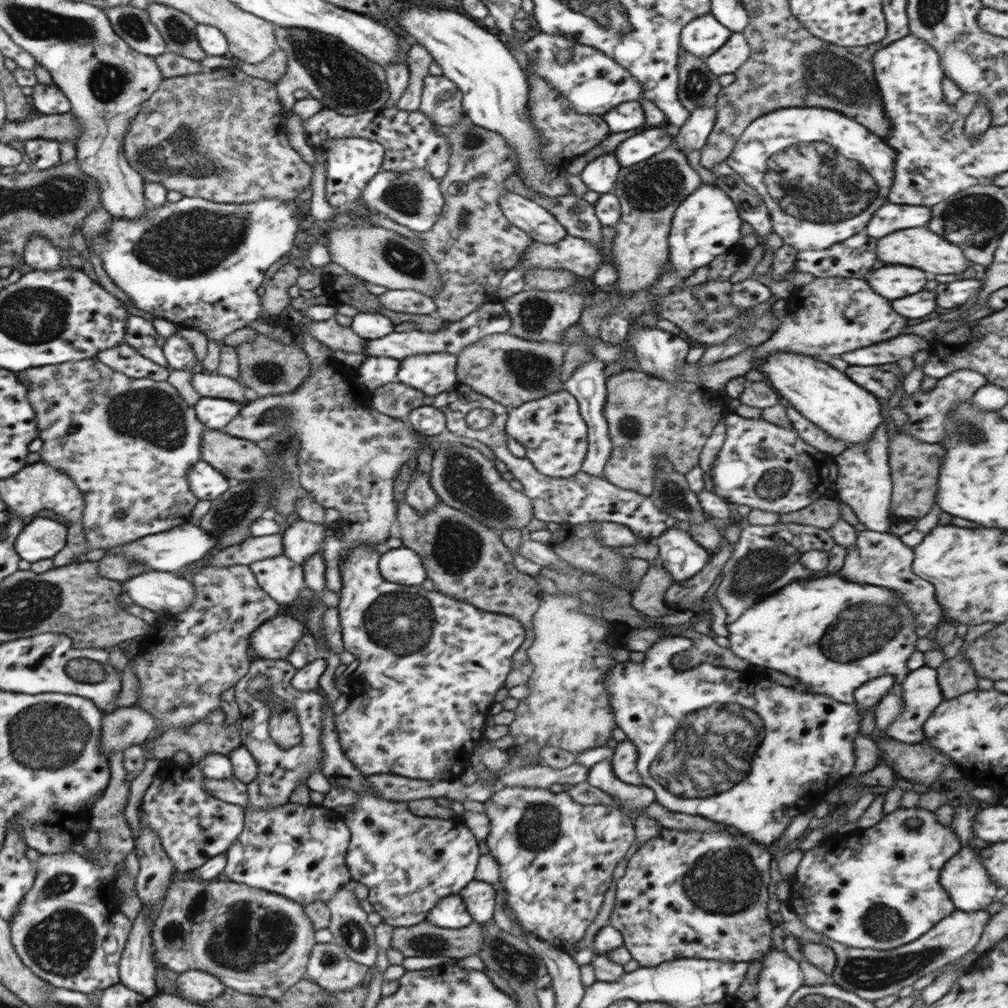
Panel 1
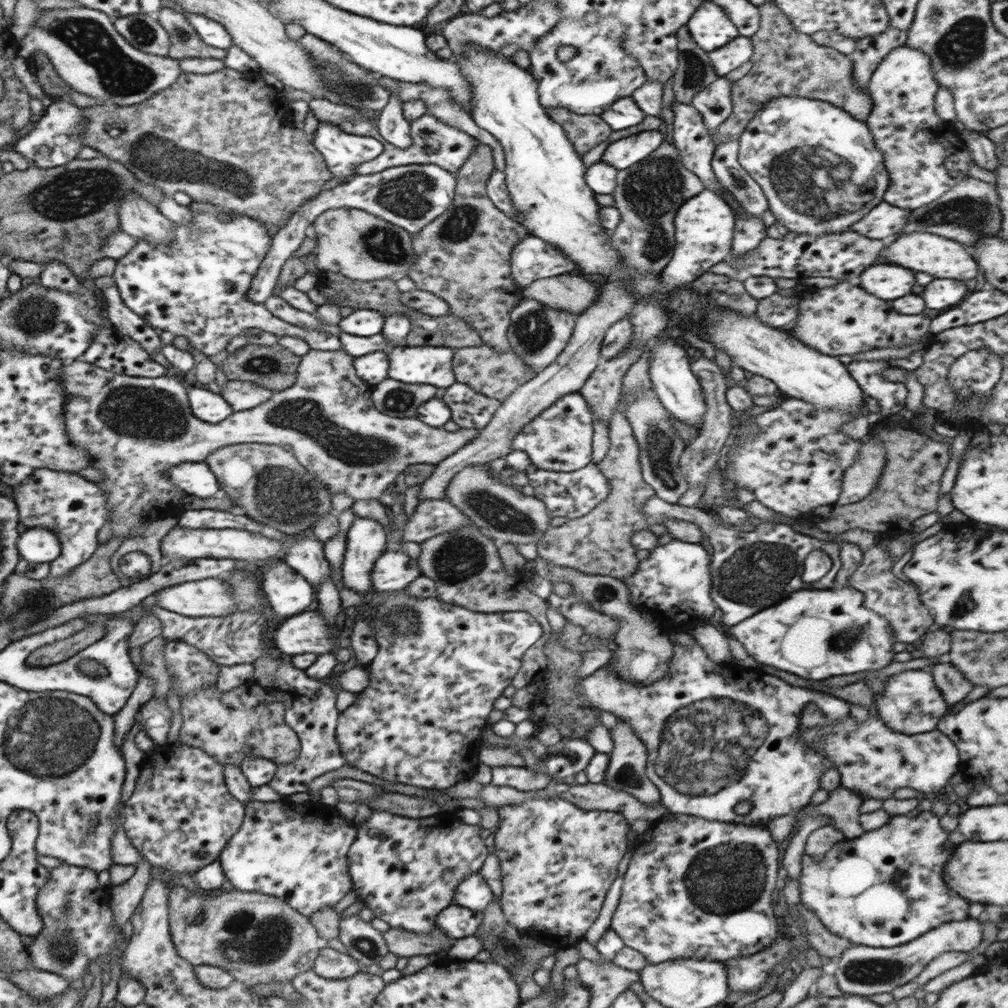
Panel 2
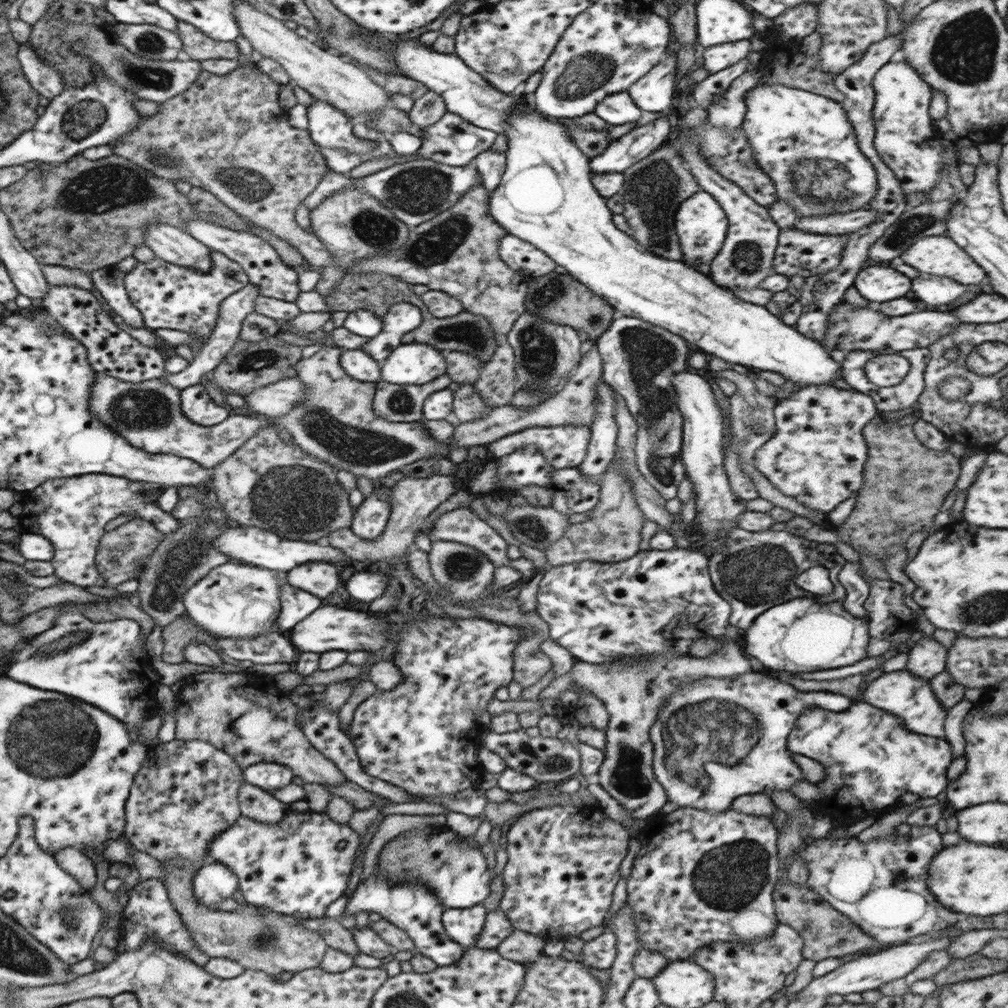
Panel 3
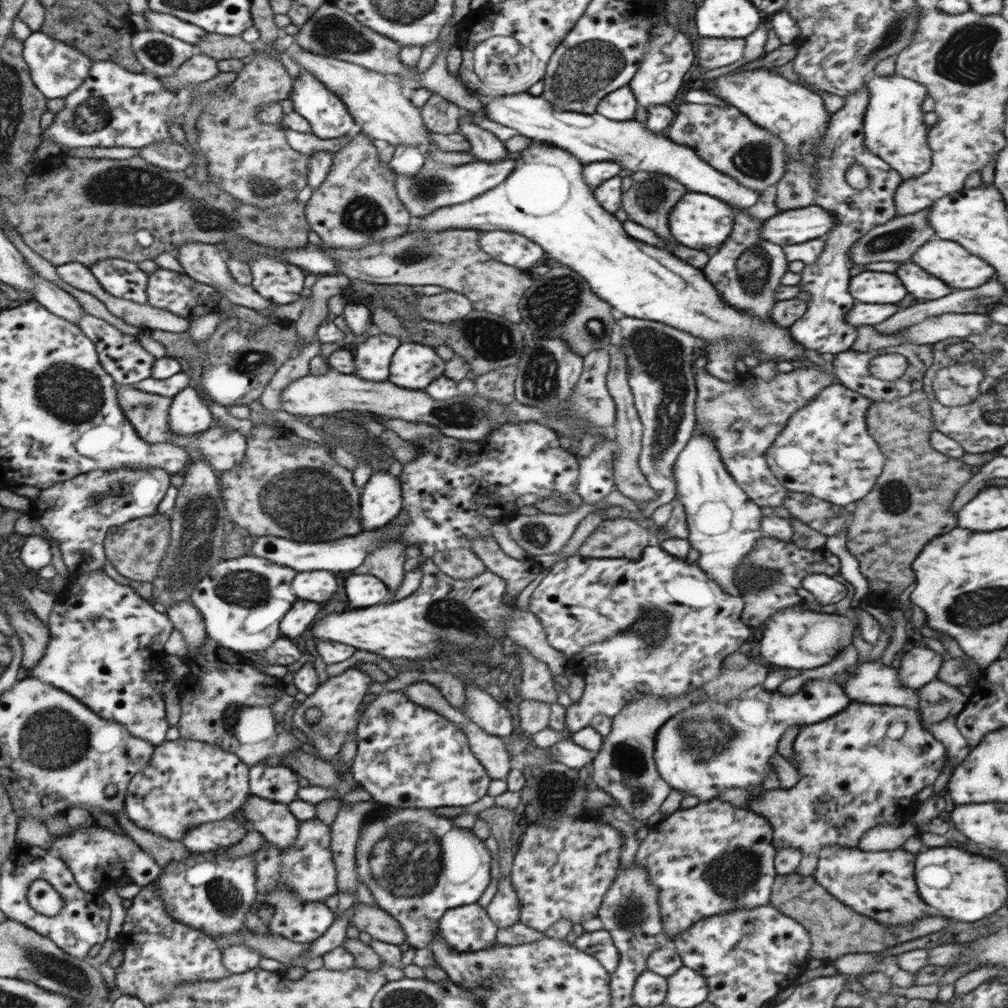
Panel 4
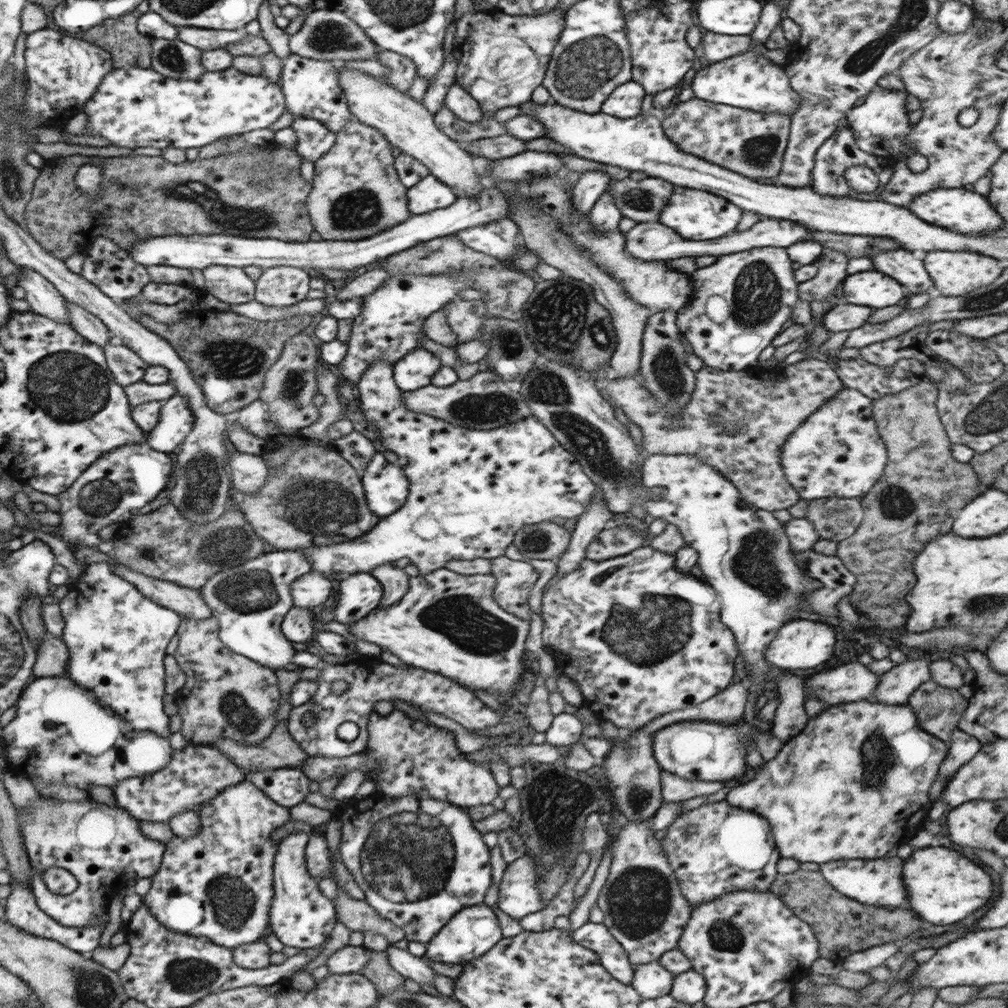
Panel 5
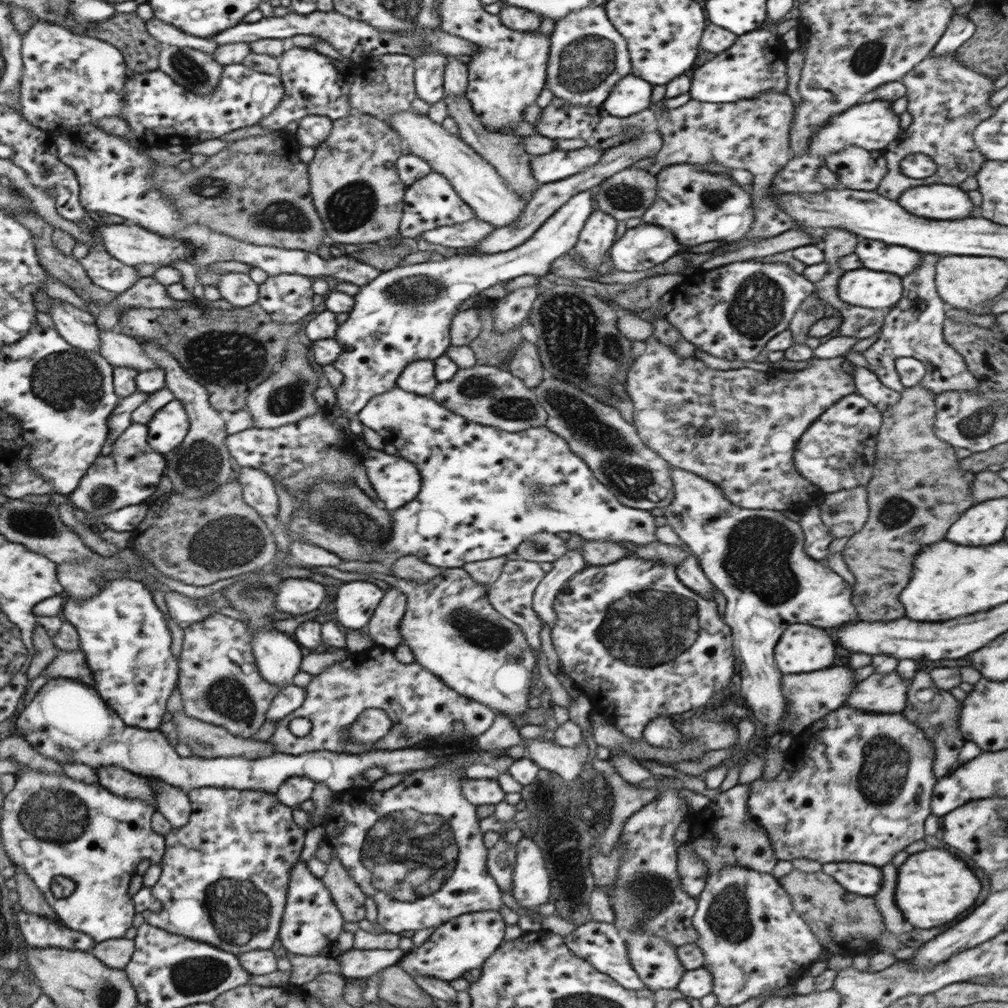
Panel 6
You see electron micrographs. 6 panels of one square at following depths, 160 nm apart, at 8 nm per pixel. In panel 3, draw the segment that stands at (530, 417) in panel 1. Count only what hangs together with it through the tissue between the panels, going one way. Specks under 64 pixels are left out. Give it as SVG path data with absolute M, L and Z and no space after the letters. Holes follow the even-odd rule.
M562 425L553 427L528 427L504 436L487 445L489 456L500 458L525 446L537 446L544 458L556 470L580 467L586 458L587 448L591 437L591 427L586 425Z

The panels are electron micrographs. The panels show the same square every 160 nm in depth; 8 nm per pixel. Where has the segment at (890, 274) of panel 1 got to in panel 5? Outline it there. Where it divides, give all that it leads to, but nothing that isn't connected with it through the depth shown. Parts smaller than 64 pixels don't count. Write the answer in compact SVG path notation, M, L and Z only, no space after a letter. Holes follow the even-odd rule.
M849 272L852 276L848 276L843 280L843 300L850 304L858 304L858 306L870 306L870 308L886 308L886 306L894 306L894 304L903 304L900 302L904 298L904 288L902 284L898 284L894 278L882 274L882 272Z

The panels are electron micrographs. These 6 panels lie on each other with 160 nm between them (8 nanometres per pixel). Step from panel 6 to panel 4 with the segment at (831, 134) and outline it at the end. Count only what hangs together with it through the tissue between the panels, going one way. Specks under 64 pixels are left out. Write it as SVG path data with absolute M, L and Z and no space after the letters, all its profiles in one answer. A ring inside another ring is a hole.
M891 74L872 76L866 82L869 103L863 120L865 149L879 156L889 164L903 179L917 178L930 170L932 151L926 142L928 127L924 123L922 103L927 97L927 88L912 80Z

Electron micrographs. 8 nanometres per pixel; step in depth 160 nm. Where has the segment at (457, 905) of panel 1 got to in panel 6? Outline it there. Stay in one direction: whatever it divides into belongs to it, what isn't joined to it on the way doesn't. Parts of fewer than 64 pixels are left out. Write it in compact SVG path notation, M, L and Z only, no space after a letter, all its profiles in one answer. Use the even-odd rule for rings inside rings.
M494 909L462 914L435 927L422 946L414 946L405 954L399 967L412 976L422 975L450 982L462 977L466 971L482 968L482 964L501 946L505 927L502 915Z

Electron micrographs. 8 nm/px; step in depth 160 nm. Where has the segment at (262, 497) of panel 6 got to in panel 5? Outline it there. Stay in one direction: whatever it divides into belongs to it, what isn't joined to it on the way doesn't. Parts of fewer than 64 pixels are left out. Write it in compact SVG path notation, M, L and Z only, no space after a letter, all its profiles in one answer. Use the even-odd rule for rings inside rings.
M238 449L228 451L227 464L232 471L231 484L235 492L254 494L268 478L267 463L260 454L246 454Z

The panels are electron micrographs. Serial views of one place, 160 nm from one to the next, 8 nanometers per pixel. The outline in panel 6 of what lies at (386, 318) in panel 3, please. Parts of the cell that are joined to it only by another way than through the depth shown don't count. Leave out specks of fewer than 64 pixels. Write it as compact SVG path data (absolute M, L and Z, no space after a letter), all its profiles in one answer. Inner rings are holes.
M394 386L394 388L378 394L374 398L370 398L370 402L362 408L356 418L360 420L364 426L375 430L387 444L396 446L397 455L411 462L420 471L422 477L422 486L414 500L407 502L404 506L391 511L391 535L378 547L377 551L372 552L369 562L391 563L403 556L417 556L420 560L438 566L442 569L461 568L462 565L469 562L479 560L488 560L490 558L498 558L506 556L515 550L528 538L528 536L538 533L558 534L559 532L569 532L579 534L582 540L607 540L620 544L636 544L642 546L649 542L658 541L655 530L658 528L654 523L656 516L652 515L648 510L640 510L638 508L630 508L618 502L615 494L600 483L588 464L584 462L577 454L570 450L568 443L555 432L548 430L545 426L530 427L520 432L506 432L491 426L482 426L473 421L468 421L462 416L452 413L452 411L442 407L442 404L436 403L433 399L426 396L419 396L413 392L406 392Z

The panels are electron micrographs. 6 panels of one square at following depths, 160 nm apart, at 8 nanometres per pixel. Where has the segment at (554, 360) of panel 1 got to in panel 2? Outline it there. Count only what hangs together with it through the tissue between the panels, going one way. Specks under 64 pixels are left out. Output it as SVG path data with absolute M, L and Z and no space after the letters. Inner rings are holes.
M486 343L482 346L456 349L452 358L452 372L456 382L468 384L476 392L501 402L506 400L514 390L528 383L538 374L530 366L526 366L522 362L522 358L518 358L518 355L514 354L512 350L500 354Z

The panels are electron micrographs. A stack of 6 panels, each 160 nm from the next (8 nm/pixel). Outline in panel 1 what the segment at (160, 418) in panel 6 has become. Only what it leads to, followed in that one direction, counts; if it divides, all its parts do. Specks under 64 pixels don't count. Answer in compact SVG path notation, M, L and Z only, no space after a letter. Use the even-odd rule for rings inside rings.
M202 397L194 406L198 420L208 429L222 431L240 413L243 406L220 398Z

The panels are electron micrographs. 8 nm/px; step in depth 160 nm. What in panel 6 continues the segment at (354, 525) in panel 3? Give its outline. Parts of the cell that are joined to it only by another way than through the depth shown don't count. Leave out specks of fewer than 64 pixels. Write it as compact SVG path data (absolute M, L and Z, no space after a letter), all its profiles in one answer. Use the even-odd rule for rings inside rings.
M360 438L355 439L355 451L361 456L370 484L379 498L378 506L391 512L416 498L422 486L422 477L414 464L397 454L389 455L384 450L372 449Z

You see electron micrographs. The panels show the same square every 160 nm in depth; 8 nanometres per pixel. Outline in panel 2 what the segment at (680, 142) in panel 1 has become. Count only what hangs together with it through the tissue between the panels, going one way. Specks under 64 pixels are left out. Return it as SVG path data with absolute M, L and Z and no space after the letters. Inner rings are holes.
M719 76L693 96L691 105L700 112L703 123L710 132L720 126L732 112L731 86L732 82L725 76Z

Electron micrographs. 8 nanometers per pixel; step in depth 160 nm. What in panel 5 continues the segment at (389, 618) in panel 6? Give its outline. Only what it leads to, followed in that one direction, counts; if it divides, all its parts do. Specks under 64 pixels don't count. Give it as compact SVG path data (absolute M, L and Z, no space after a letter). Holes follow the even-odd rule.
M384 563L371 570L371 575L378 579L383 588L383 597L379 603L380 608L388 608L396 604L409 589L409 576L392 563Z

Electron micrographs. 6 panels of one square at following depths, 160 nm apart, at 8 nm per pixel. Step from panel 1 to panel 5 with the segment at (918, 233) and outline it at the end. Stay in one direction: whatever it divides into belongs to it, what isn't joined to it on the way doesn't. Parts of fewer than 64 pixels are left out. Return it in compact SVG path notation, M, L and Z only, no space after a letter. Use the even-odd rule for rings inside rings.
M935 250L926 253L923 263L934 284L934 292L947 297L962 296L975 288L992 284L1002 274L1006 264L994 257L970 251Z

